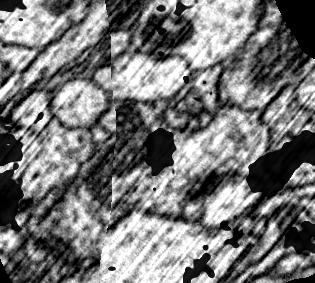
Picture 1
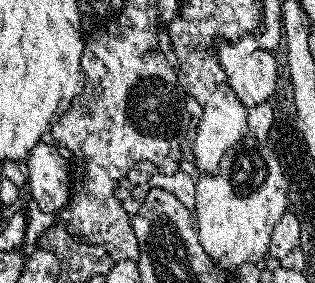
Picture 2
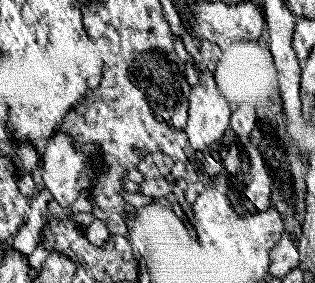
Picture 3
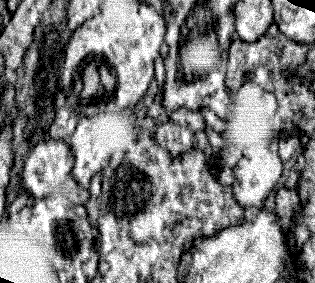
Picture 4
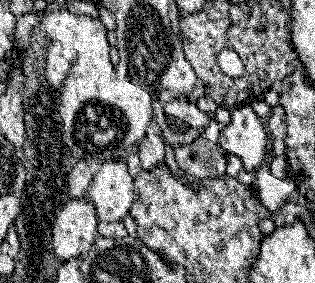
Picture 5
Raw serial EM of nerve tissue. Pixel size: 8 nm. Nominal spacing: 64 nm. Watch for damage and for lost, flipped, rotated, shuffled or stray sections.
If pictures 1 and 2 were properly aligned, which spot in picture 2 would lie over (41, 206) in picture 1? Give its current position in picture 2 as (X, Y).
(159, 30)

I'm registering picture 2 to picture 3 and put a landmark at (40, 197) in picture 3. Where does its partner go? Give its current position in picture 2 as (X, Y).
(22, 200)

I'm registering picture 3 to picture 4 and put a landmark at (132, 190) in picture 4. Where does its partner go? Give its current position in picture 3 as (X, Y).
(154, 76)

